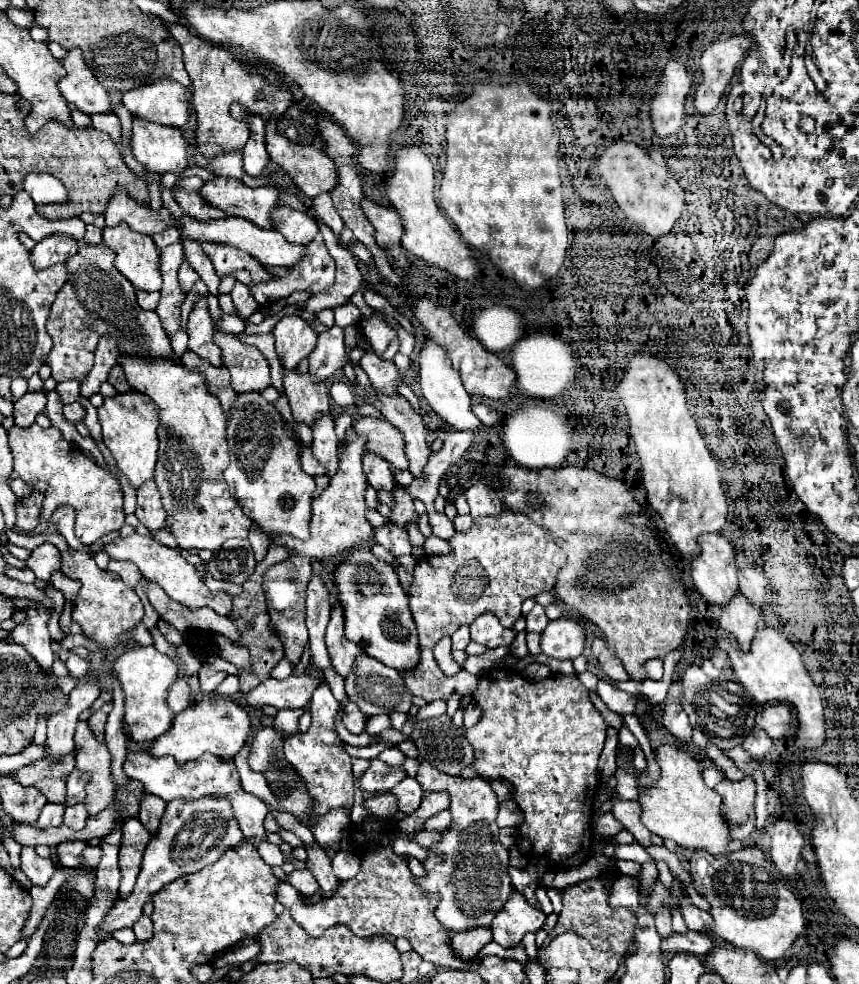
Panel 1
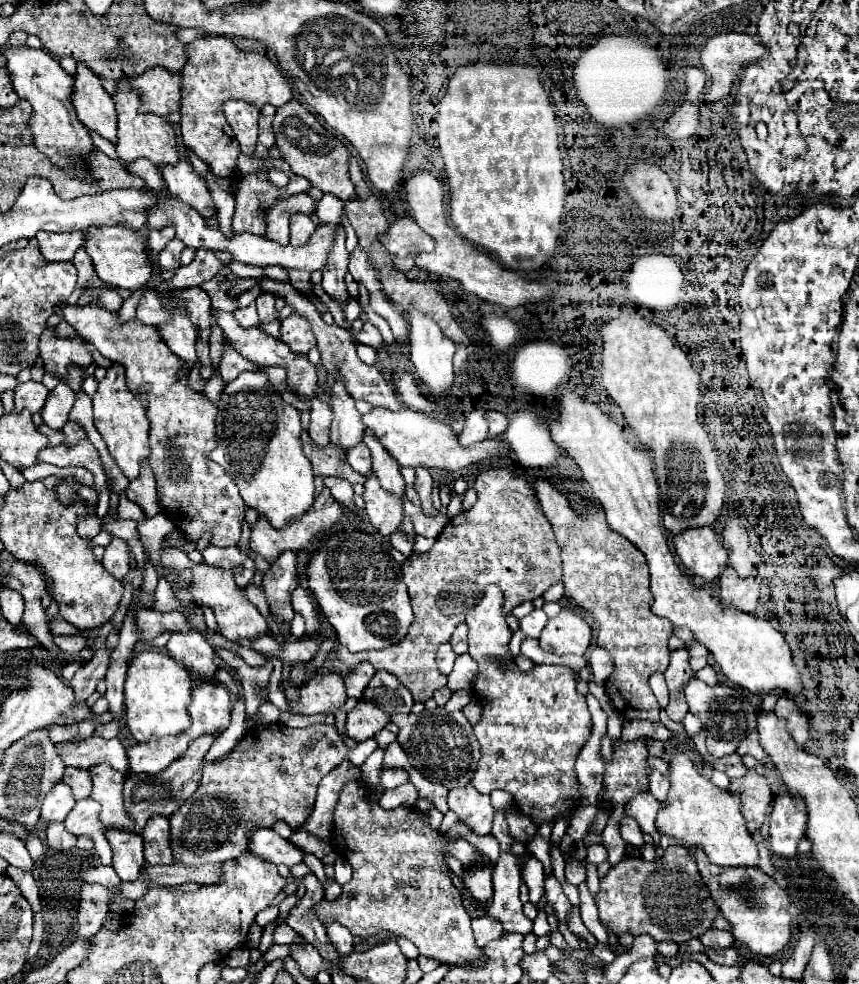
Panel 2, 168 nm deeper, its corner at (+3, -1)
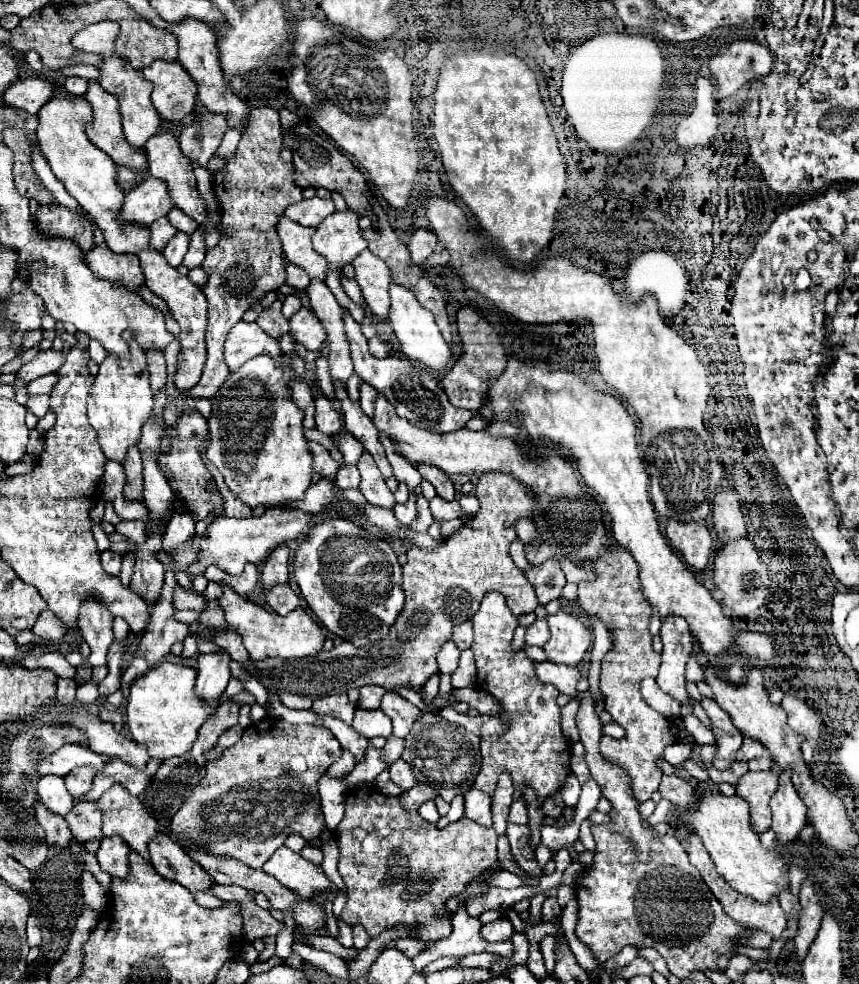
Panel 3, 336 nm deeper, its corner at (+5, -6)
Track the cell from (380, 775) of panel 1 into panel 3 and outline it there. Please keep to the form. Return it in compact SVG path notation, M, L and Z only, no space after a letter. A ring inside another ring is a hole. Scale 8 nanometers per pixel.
M398 759L396 763L392 763L388 771L390 771L390 779L392 779L396 785L400 785L404 791L412 789L412 787L418 783L416 777L414 777L414 773L412 773L412 767L410 767L406 761L402 761L402 759Z

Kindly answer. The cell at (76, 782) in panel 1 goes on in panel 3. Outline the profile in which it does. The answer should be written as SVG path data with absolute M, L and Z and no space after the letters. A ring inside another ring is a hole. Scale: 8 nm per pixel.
M78 767L78 769L74 769L70 775L64 777L66 789L70 791L72 797L84 795L86 791L90 791L90 783L92 783L94 775L96 775L96 771L94 771L92 767Z

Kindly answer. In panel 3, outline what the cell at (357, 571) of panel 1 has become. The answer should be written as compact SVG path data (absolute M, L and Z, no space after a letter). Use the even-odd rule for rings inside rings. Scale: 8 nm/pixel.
M348 519L316 523L294 555L294 577L324 627L352 645L382 639L402 611L402 567L388 541Z

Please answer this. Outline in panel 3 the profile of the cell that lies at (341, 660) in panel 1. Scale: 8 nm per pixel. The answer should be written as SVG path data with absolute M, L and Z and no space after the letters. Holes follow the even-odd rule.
M376 685L362 687L360 689L360 701L358 701L358 705L362 709L380 709L380 701L382 701L384 693L386 693L384 687L376 687Z

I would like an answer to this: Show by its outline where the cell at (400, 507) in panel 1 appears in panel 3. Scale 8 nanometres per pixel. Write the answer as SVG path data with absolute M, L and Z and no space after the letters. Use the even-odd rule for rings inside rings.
M334 381L332 385L336 389L338 401L342 403L346 431L350 431L370 451L370 455L374 457L374 461L376 461L378 469L382 471L382 475L384 477L390 477L392 475L392 467L390 467L390 463L386 459L386 453L384 453L382 443L378 441L378 429L374 427L374 423L370 421L370 417L364 415L364 411L360 409L360 405L356 405L356 403L350 401L348 391L346 391L346 383Z

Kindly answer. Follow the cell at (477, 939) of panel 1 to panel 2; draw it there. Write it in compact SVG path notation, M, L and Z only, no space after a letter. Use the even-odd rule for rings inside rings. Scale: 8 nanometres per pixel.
M480 916L472 920L472 930L474 930L474 938L476 938L476 946L486 946L488 942L496 940L502 936L500 930L500 922L492 922L492 918L488 916Z

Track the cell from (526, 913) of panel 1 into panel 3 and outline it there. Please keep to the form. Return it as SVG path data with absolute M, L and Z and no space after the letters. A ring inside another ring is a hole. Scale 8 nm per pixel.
M502 773L498 777L498 785L496 791L492 795L492 817L494 817L494 831L498 835L506 833L506 823L508 823L508 811L510 811L510 803L512 803L512 793L514 793L514 785L512 785L512 777Z

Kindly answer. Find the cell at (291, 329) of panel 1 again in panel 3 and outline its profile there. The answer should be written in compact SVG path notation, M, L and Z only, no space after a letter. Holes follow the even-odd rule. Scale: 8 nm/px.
M302 307L290 317L290 335L294 341L302 343L308 351L318 351L326 341L326 329L318 321L312 309Z

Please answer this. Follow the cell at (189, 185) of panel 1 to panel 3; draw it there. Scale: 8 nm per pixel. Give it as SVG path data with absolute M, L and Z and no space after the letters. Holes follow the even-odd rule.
M196 105L192 123L188 123L180 133L180 149L186 157L206 167L208 159L222 143L226 129L226 115L214 115L204 105Z

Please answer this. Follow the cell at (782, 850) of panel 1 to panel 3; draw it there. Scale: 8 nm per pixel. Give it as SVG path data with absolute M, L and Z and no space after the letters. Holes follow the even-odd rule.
M790 771L780 773L780 785L770 799L770 809L774 821L772 831L778 835L778 841L794 841L806 825L806 805L802 803L790 781Z

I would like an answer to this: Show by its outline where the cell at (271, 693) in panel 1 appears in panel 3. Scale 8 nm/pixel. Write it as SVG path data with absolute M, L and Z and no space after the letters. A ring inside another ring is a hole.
M346 693L322 697L322 699L318 699L318 701L314 703L314 707L312 707L312 711L332 715L332 717L344 721L346 725L352 725L352 717L354 717L354 711L356 711L356 709L358 709L358 703L350 703L350 699L348 699Z

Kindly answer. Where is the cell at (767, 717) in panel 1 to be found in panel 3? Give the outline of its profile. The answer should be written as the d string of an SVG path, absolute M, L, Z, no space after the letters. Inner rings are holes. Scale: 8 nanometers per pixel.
M786 695L780 703L780 707L786 711L788 715L788 725L804 737L802 743L802 753L804 753L804 761L812 763L814 751L818 747L820 741L820 717L814 709L810 709L802 699L796 699L792 695Z

